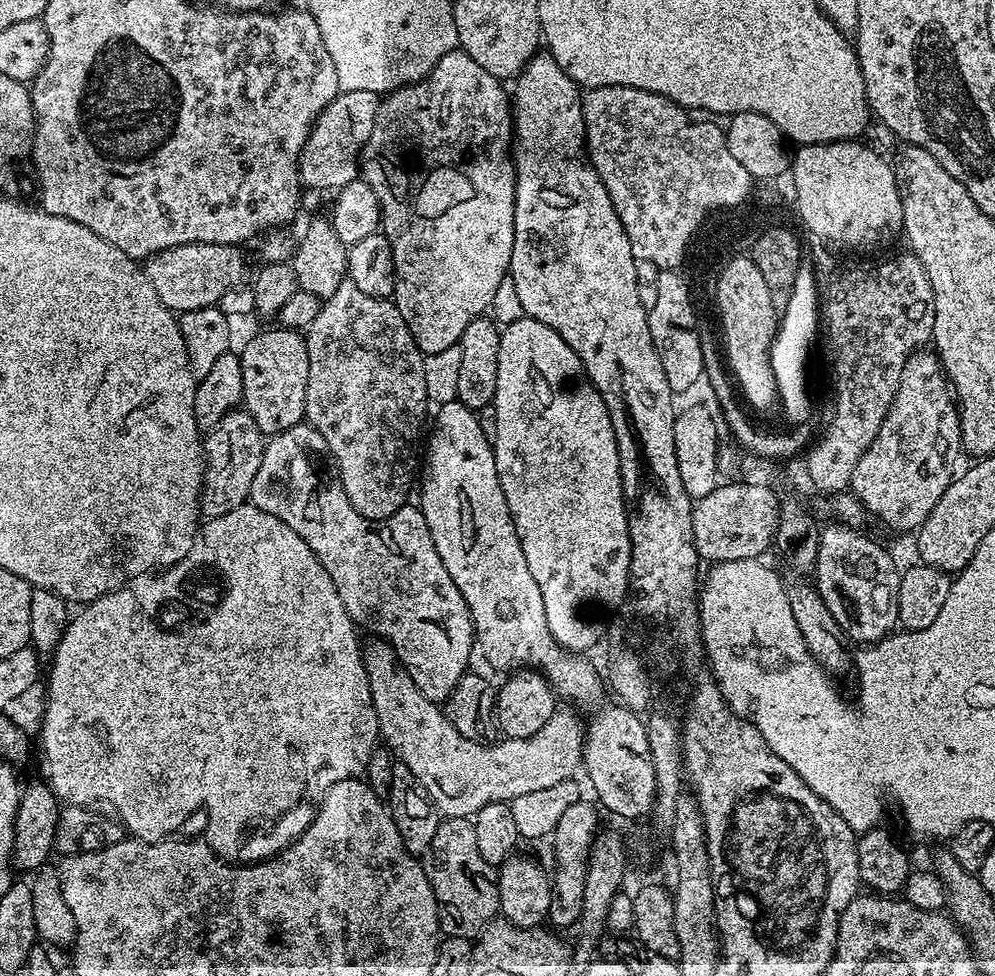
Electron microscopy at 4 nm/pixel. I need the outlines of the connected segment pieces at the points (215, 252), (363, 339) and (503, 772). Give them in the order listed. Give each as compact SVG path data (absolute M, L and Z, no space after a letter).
M183 244L149 256L143 261L142 267L146 278L150 278L150 286L154 286L154 294L162 298L162 302L173 314L179 314L219 305L227 291L241 287L248 276L248 260L244 257L244 250L234 244Z
M346 278L342 286L329 300L321 307L318 318L314 318L311 327L307 329L304 336L306 342L306 354L310 358L310 374L306 382L306 410L304 420L312 425L322 438L326 438L328 455L334 461L335 471L338 473L342 486L346 490L346 498L350 498L350 506L358 510L358 514L367 520L385 520L390 518L398 509L405 507L409 503L408 491L412 488L412 479L417 479L418 464L416 468L416 451L421 451L422 436L420 431L424 428L424 415L430 412L430 401L426 394L426 366L424 365L425 353L420 351L419 346L414 342L398 306L391 299L370 298L370 294L362 294L354 282Z
M368 638L364 640L360 654L362 666L366 670L366 682L370 682L370 698L374 702L374 710L378 714L378 726L383 743L388 743L390 751L396 755L399 763L405 764L426 786L432 803L445 817L463 816L475 817L477 812L492 801L510 802L521 794L534 794L534 790L546 790L555 786L557 782L571 780L582 768L584 758L584 734L582 720L572 712L557 710L551 718L533 736L519 738L500 738L495 742L484 743L470 738L462 738L458 730L454 730L447 715L442 711L441 705L435 700L428 700L414 686L414 678L404 668L404 663L396 657L395 650L385 640Z

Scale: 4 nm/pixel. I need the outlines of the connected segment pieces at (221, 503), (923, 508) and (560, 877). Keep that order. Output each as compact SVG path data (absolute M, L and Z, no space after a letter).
M233 410L216 423L203 437L204 478L200 483L200 515L204 518L221 516L238 505L245 503L250 497L250 486L258 466L262 464L262 454L266 438L261 433L254 418L243 410Z
M917 350L906 362L902 370L902 378L898 382L898 390L894 394L892 409L882 422L882 430L870 442L870 450L858 458L858 466L852 471L850 485L851 495L860 501L865 513L877 516L884 524L892 528L919 529L924 519L934 510L938 498L954 479L952 463L956 455L961 455L960 442L960 410L954 399L952 387L944 375L944 367L932 350Z
M581 798L578 803L562 813L562 818L558 818L558 826L550 834L550 841L552 840L553 846L556 847L557 856L554 895L547 917L556 928L575 925L583 912L582 894L588 873L589 852L595 848L597 835L602 828L600 816L596 813L597 805L592 804L587 804L587 799Z

